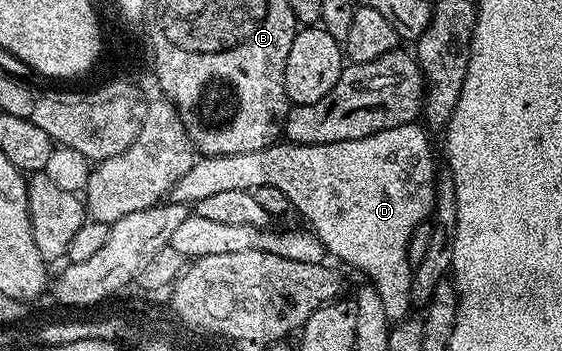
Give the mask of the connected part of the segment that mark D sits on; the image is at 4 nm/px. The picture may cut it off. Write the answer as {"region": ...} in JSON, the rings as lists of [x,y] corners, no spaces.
{"region":[[[412,124],[389,128],[361,140],[341,140],[333,144],[297,144],[280,141],[257,152],[241,152],[233,156],[199,156],[193,168],[173,184],[169,198],[173,202],[194,204],[217,192],[255,191],[262,186],[279,188],[285,192],[290,209],[311,222],[313,231],[324,251],[340,258],[347,266],[368,274],[370,285],[377,288],[377,296],[385,304],[385,316],[391,323],[402,322],[412,313],[411,275],[413,268],[407,259],[409,240],[418,226],[428,221],[435,212],[435,154],[431,151],[428,131]]]}

